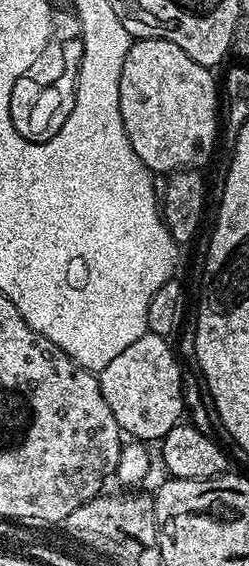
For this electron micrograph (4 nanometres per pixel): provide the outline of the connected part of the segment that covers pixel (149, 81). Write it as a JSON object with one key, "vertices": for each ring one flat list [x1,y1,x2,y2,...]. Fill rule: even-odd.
{"vertices":[[140,38,132,41,129,52,123,61,123,67,121,68,121,80,119,81,119,117,125,124,125,132,129,136,129,144,133,144,133,152,137,152,137,156,146,164,148,170,152,172,158,172,158,170,174,172,180,168,194,165,198,158,203,158,210,152,211,145,215,142,215,113,218,110,220,113,221,110,221,94,217,89,217,78,214,78,211,74,214,73,208,67,190,58,177,43,171,42,167,38]]}

